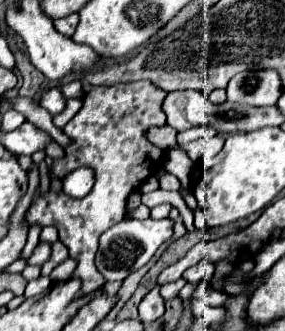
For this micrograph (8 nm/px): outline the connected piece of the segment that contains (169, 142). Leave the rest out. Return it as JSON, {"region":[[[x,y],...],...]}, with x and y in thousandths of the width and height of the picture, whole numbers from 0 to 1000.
{"region":[[[540,378],[540,384],[512,390],[505,408],[533,438],[547,438],[568,456],[618,444],[618,390],[596,378],[554,378],[554,384]]]}

